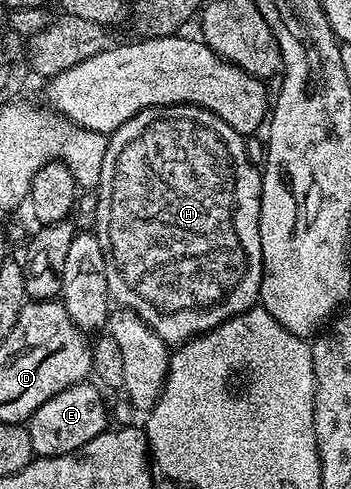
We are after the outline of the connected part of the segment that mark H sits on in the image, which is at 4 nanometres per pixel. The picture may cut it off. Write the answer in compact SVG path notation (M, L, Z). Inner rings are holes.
M151 106L137 112L121 128L117 128L107 139L105 160L101 164L101 180L93 193L97 200L97 212L93 233L100 242L104 254L105 272L108 278L108 293L122 309L131 310L140 317L168 344L182 344L198 334L209 332L238 314L252 309L259 302L259 289L263 279L263 257L261 256L261 188L263 176L258 165L250 162L246 155L244 135L238 134L221 116L200 106Z

